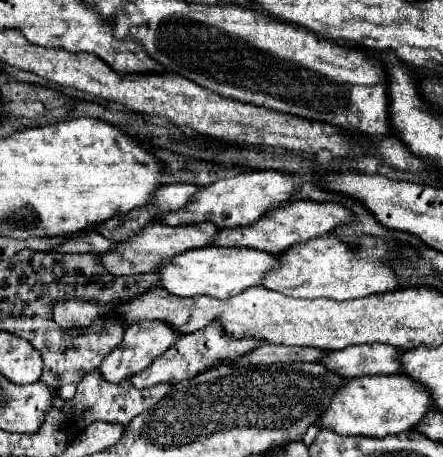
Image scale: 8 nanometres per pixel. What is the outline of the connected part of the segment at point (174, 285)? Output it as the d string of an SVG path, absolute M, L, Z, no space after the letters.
M204 246L186 250L166 262L162 262L154 272L158 274L158 284L174 296L188 298L188 296L214 296L214 298L230 298L250 286L262 282L262 276L276 268L276 256L266 252L250 252L250 248L216 248Z

